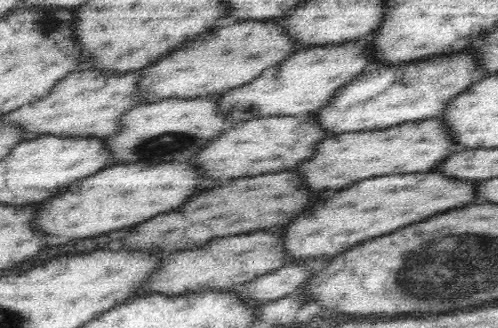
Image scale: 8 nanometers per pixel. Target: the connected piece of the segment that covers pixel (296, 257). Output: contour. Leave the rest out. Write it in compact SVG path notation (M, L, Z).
M432 170L426 171L426 174L414 172L408 176L378 176L362 180L338 192L334 198L318 202L310 214L288 224L282 245L288 251L291 264L306 264L308 269L316 270L319 261L324 262L326 258L340 255L368 240L424 222L436 214L479 203L476 192L480 182L456 179Z

